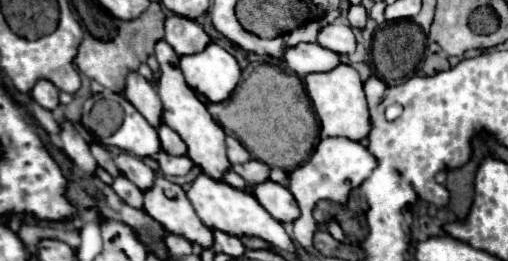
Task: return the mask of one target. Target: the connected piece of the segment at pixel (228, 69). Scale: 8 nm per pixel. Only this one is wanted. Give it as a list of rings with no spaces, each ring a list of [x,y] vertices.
[[[210,42],[198,54],[180,56],[180,70],[186,84],[204,94],[210,102],[226,100],[240,80],[236,58],[216,42]]]

